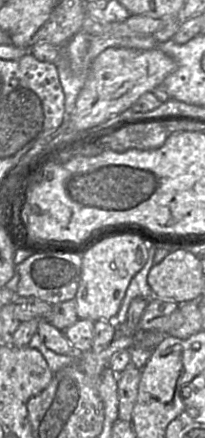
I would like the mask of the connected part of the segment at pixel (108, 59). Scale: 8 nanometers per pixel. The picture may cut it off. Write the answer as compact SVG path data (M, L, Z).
M110 47L91 63L86 81L79 92L73 113L67 121L75 130L84 131L120 115L145 93L160 86L176 69L176 62L158 48L143 50Z

